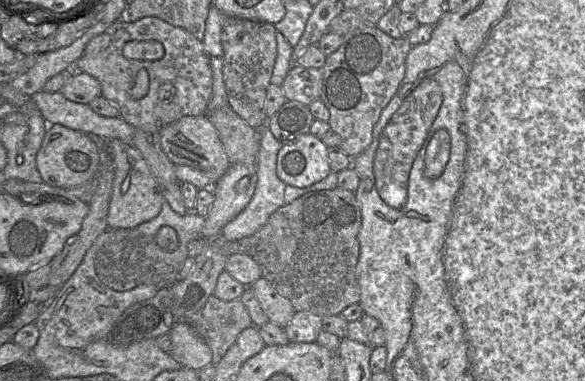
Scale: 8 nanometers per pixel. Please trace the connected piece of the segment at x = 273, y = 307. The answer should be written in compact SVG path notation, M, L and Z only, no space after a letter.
M262 276L254 281L250 288L268 320L284 328L296 312L290 300L280 295L274 285Z

